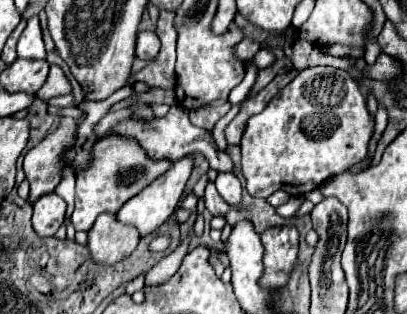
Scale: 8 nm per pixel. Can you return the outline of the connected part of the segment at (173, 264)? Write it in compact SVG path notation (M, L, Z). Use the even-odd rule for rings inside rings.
M192 235L182 242L171 254L164 257L150 269L145 276L145 286L156 286L167 282L178 270L184 256L189 252L188 246Z

